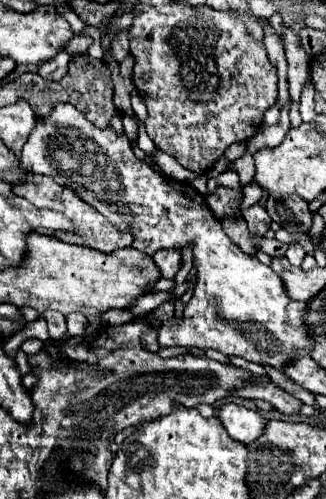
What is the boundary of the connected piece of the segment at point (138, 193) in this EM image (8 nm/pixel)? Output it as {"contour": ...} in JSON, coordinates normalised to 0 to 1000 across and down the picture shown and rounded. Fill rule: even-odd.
{"contour":[[[172,206],[141,234],[110,234],[98,271],[86,275],[61,331],[92,347],[123,347],[172,359],[172,367],[233,383],[276,415],[307,423],[356,459],[399,463],[411,471],[405,495],[472,511],[491,499],[564,499],[589,495],[595,535],[601,535],[601,575],[583,607],[564,615],[558,643],[497,647],[485,663],[491,695],[607,695],[607,699],[663,699],[687,711],[736,711],[761,723],[798,731],[822,727],[847,739],[865,739],[902,715],[920,715],[951,703],[951,683],[933,651],[933,615],[939,607],[902,603],[877,591],[865,559],[785,515],[767,515],[736,503],[724,487],[699,479],[681,463],[669,439],[632,411],[632,395],[613,391],[583,367],[540,363],[515,351],[497,351],[448,323],[429,323],[405,307],[405,291],[387,267],[362,267],[344,255],[294,255],[239,222],[221,206]],[[540,647],[546,663],[503,663]]]}

